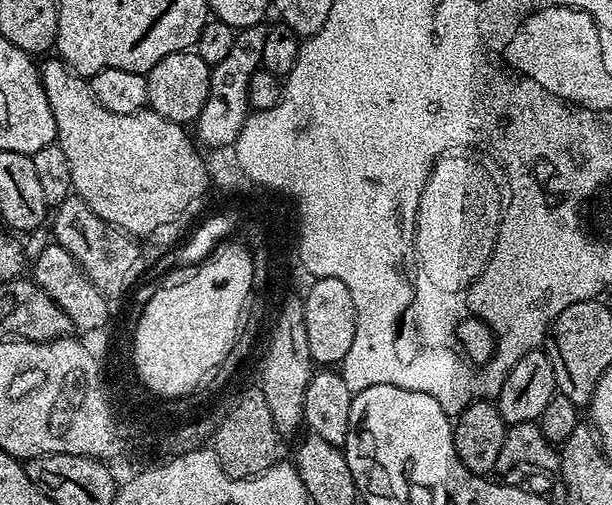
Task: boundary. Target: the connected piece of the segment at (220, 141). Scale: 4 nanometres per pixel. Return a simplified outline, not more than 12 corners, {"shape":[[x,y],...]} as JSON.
{"shape":[[267,25],[235,31],[210,69],[197,139],[229,149],[248,122],[248,78],[262,67]]}

